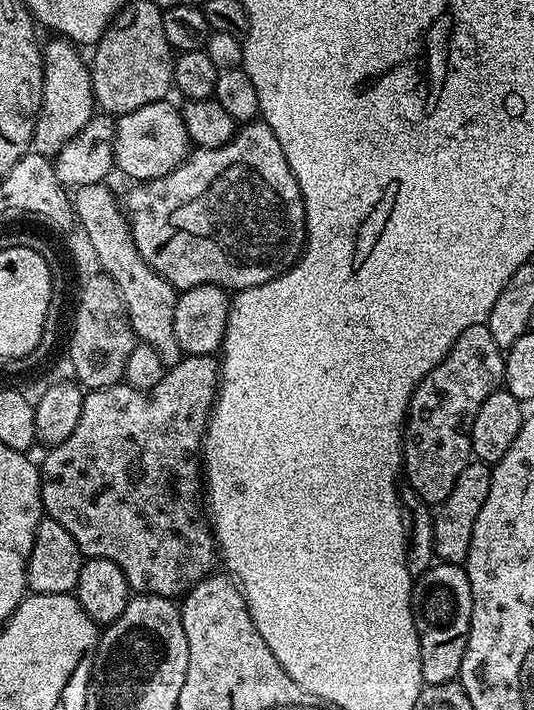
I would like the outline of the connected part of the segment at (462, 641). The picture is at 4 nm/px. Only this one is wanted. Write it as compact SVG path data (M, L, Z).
M434 562L412 585L412 617L418 634L425 685L450 684L459 677L472 617L472 591L467 567Z

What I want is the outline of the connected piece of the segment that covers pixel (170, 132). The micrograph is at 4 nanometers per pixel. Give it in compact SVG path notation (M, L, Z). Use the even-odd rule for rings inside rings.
M165 98L138 106L130 114L115 117L116 137L114 138L115 167L132 182L143 182L162 178L170 174L179 164L183 164L190 151L190 141L186 134L183 111Z

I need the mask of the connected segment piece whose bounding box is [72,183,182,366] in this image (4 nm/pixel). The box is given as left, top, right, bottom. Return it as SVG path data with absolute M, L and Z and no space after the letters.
M102 183L75 189L72 196L75 219L78 224L80 220L84 227L84 236L88 239L97 262L104 267L101 268L103 275L108 276L118 286L137 341L154 346L164 365L174 365L182 359L180 347L174 338L177 289L144 261L142 254L138 252L138 246L134 244L125 209L118 203L118 196L116 200L115 194L108 187L107 183Z

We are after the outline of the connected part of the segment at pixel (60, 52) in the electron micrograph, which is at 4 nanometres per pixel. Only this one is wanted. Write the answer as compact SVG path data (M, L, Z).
M55 38L42 48L44 57L44 81L42 82L42 102L36 115L36 125L32 135L31 151L54 158L90 122L98 105L94 98L92 69L89 61L80 57L81 49L65 38Z

